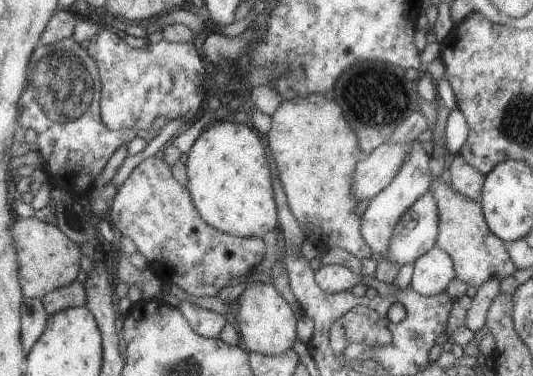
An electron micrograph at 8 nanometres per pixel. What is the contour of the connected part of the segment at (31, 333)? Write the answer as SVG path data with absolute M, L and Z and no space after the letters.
M25 298L21 307L21 338L26 355L44 333L48 316L42 298Z

